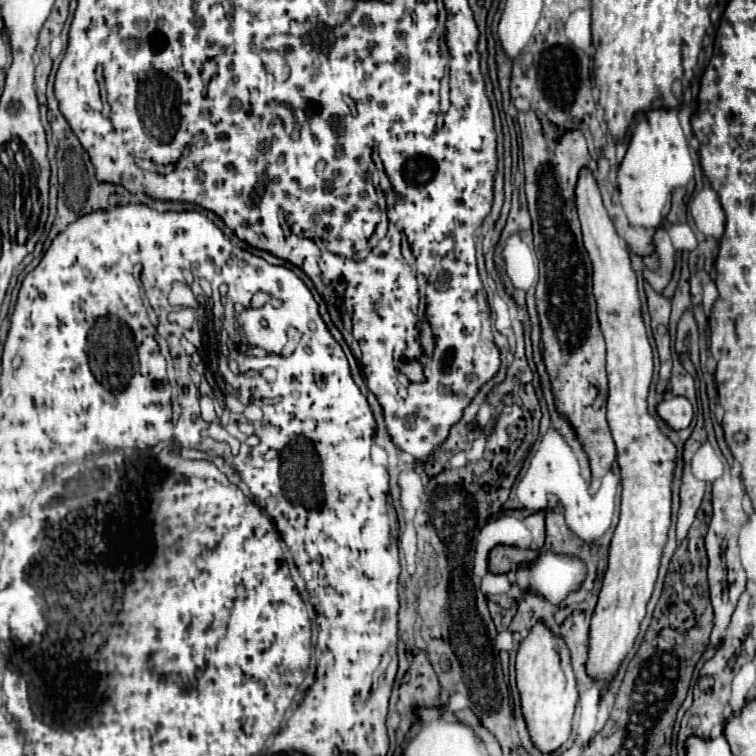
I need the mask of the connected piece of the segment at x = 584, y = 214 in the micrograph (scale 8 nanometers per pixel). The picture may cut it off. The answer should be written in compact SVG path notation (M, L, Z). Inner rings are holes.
M581 171L575 193L585 249L593 263L593 295L597 299L599 323L607 343L607 419L617 445L617 463L621 467L623 485L621 519L609 545L609 567L589 633L587 673L597 685L601 685L601 689L605 689L635 643L639 625L645 617L645 607L657 581L661 551L671 523L671 485L677 467L677 447L661 433L647 407L647 395L653 381L653 349L641 315L637 275L631 267L629 251L623 239L619 239L601 203L601 193L591 171Z

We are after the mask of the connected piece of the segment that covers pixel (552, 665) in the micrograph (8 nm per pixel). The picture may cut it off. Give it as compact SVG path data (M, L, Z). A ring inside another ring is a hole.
M537 621L517 651L517 689L521 693L523 717L531 739L541 751L555 751L571 735L571 721L577 703L577 679L571 653L561 635L555 635L543 621Z

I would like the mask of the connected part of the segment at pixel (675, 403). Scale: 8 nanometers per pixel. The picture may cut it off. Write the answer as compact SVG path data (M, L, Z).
M669 397L659 403L657 413L673 427L673 429L687 429L693 421L693 405L687 397Z

